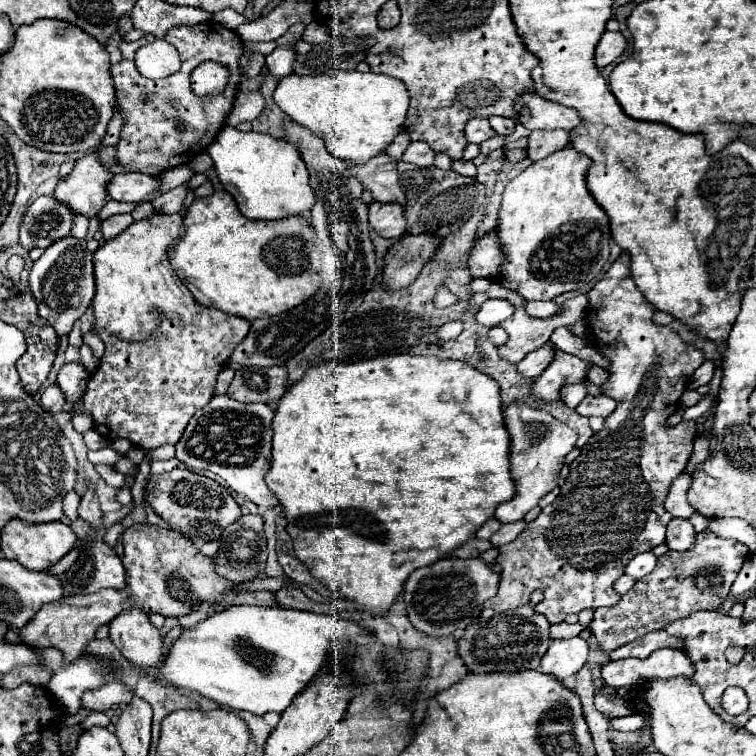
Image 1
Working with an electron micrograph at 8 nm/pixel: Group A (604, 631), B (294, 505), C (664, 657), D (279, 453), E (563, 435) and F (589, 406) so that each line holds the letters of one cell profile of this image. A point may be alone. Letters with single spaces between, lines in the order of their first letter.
A
B D
C
E
F

